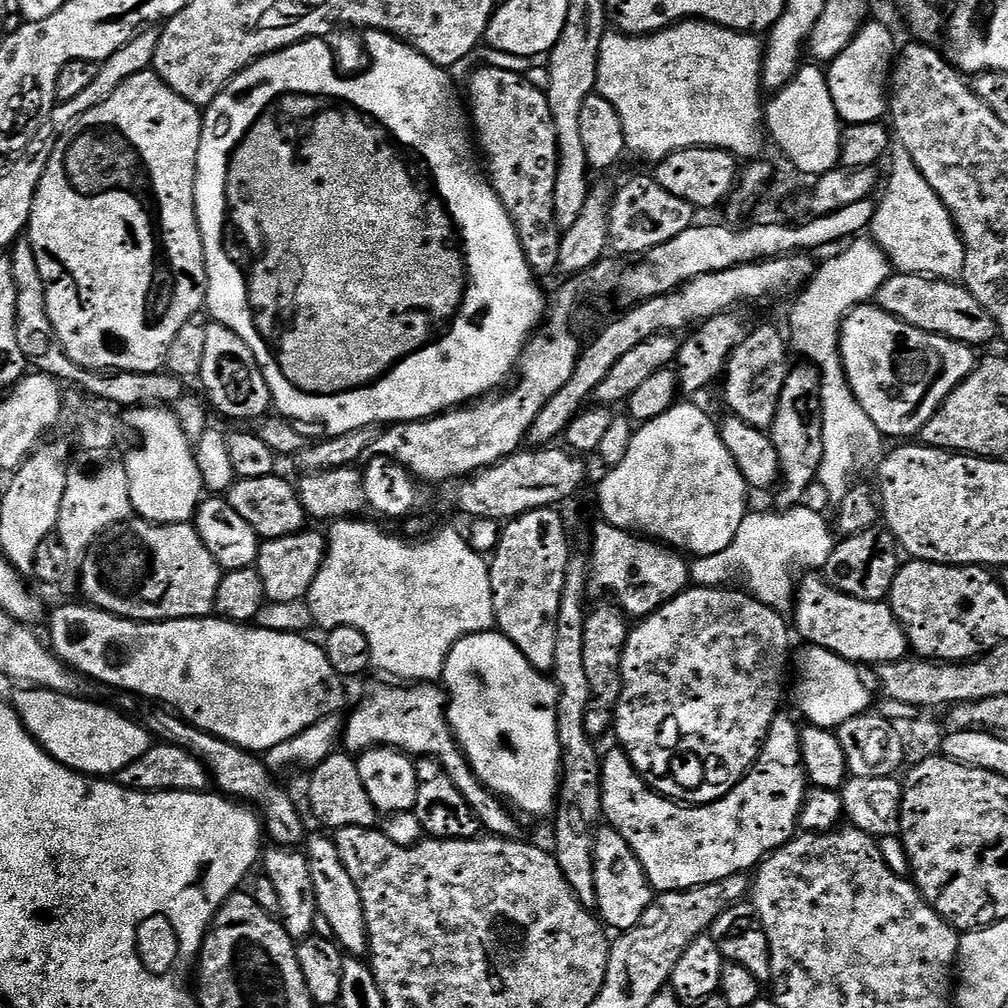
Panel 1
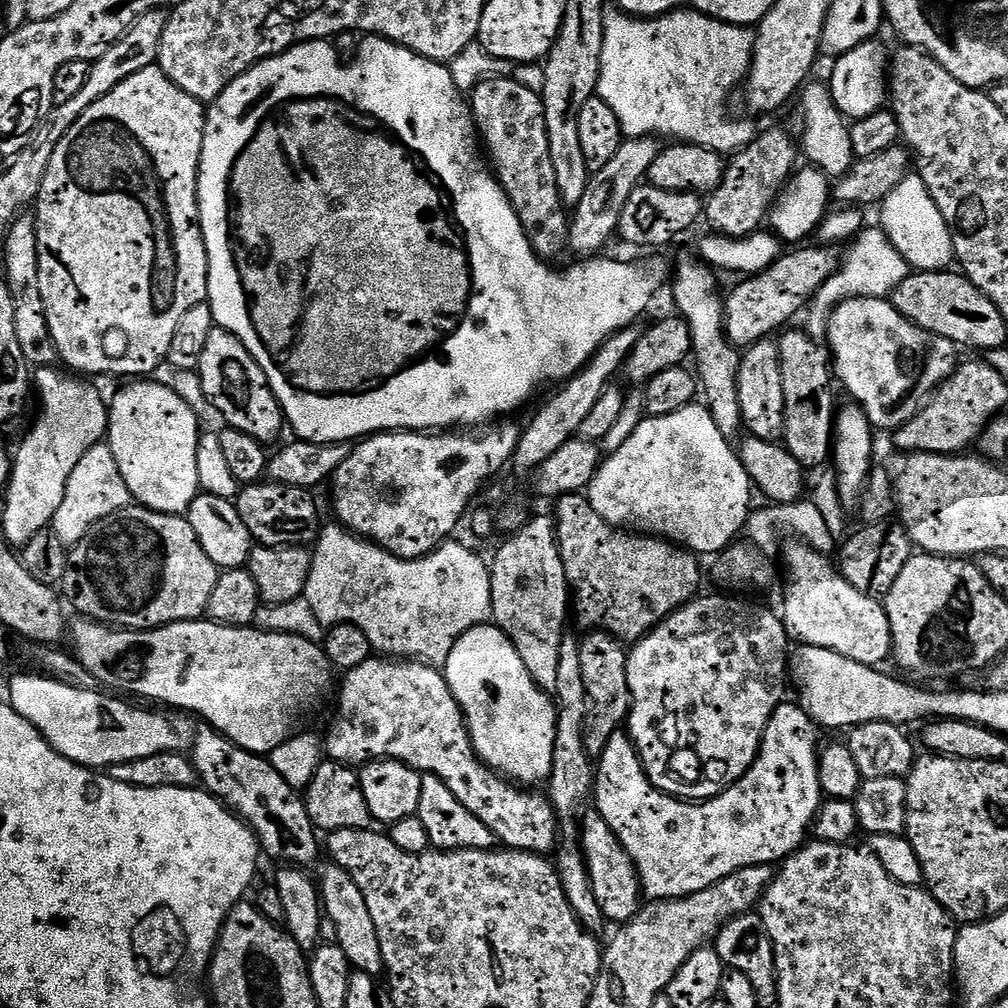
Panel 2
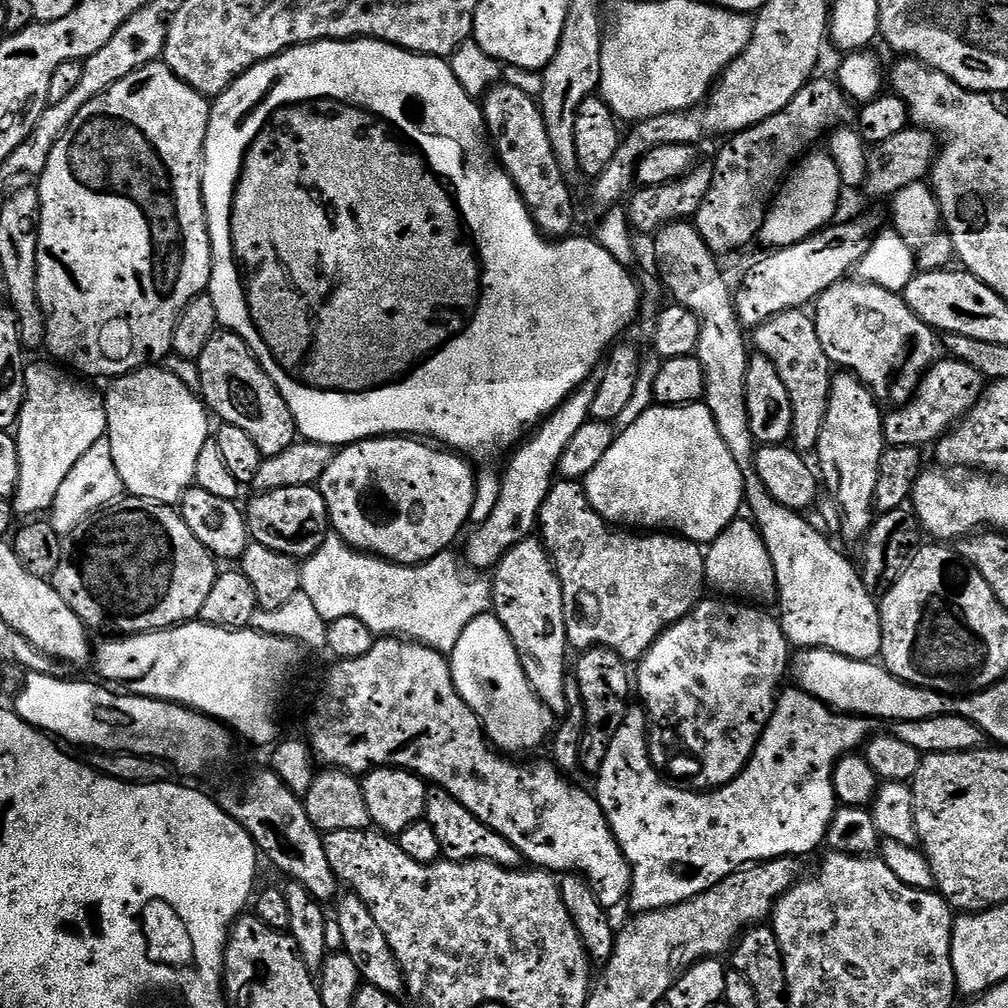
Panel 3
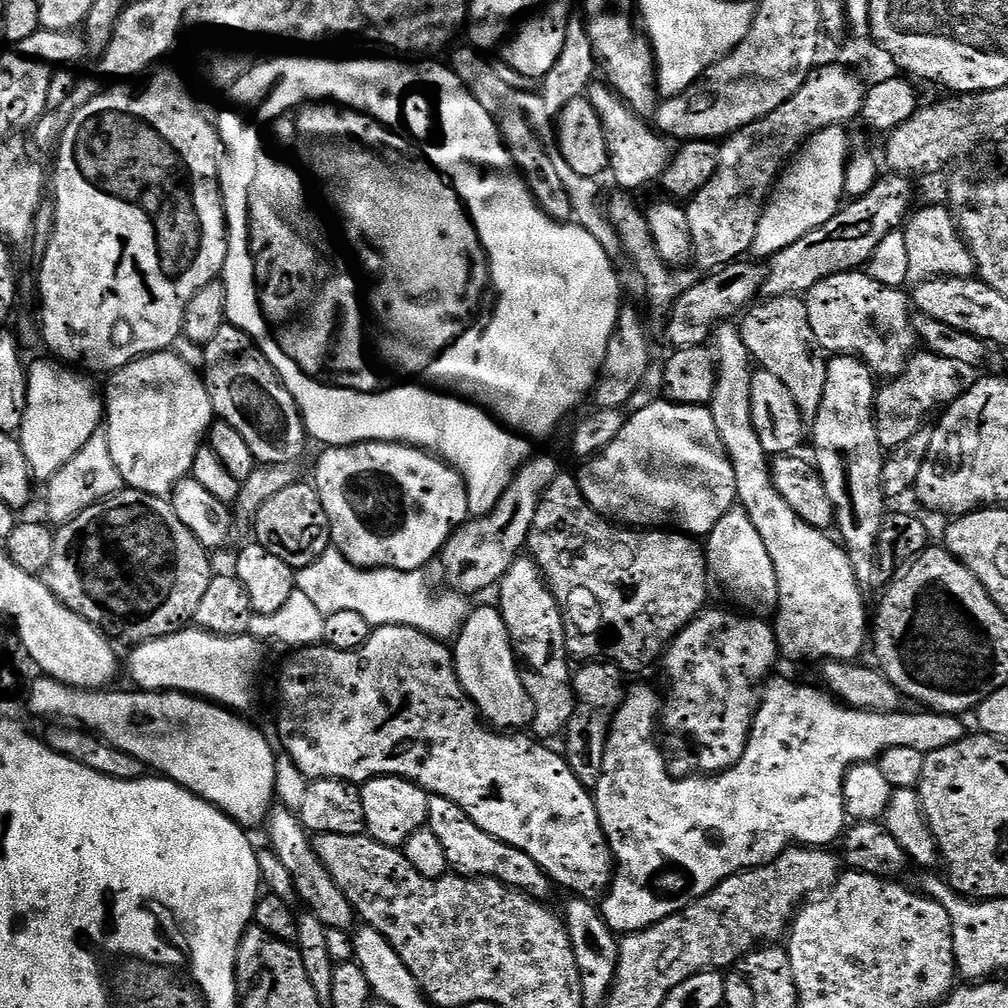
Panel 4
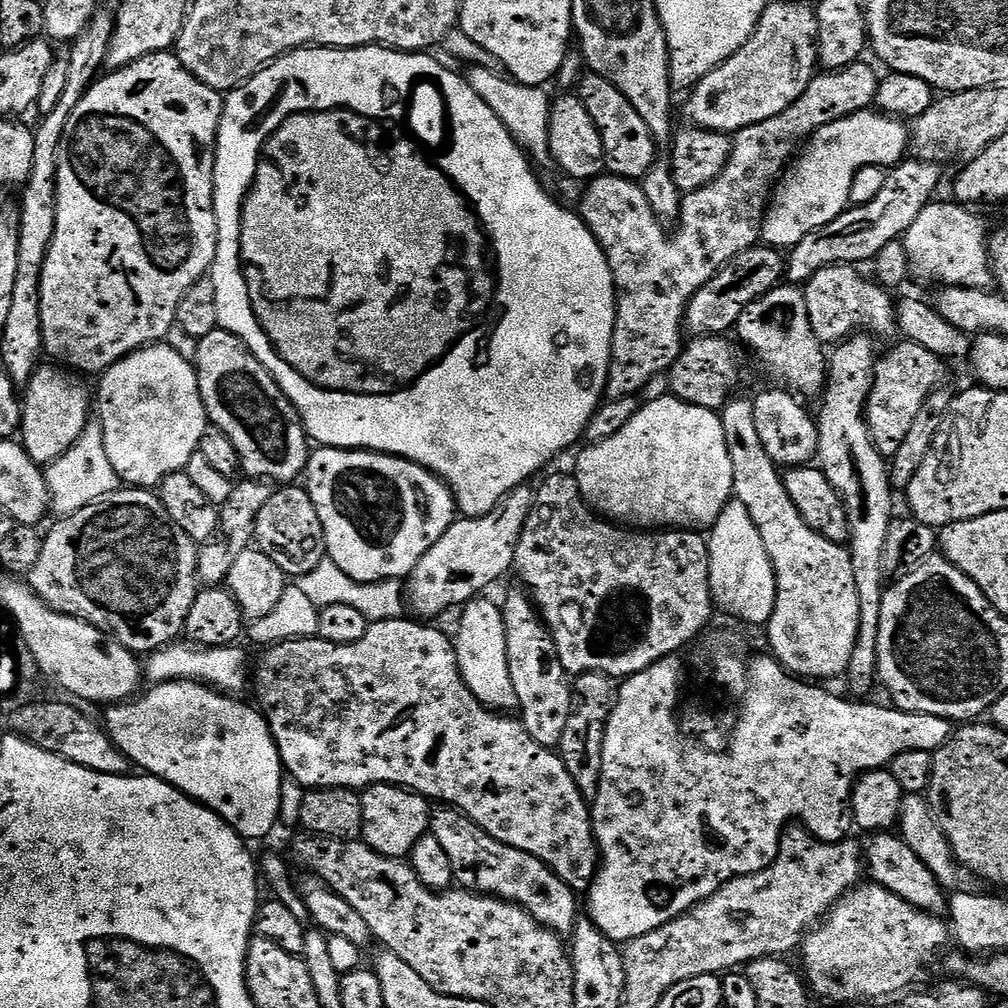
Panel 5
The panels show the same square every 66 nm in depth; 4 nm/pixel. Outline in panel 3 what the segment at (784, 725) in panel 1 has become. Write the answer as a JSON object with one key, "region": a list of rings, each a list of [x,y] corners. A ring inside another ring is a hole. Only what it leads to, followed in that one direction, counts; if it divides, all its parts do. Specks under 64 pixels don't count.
{"region":[[[785,687],[777,695],[776,708],[772,712],[772,716],[769,718],[768,725],[764,728],[764,733],[761,734],[759,742],[756,743],[756,749],[754,749],[752,756],[748,759],[747,766],[730,783],[724,784],[715,790],[691,790],[692,792],[687,792],[684,788],[675,788],[674,785],[667,784],[664,781],[667,779],[661,775],[656,765],[652,762],[650,755],[650,724],[646,719],[643,707],[629,707],[625,711],[622,726],[618,726],[618,734],[614,734],[614,738],[610,742],[610,750],[606,750],[606,762],[602,762],[602,770],[595,777],[596,788],[594,787],[594,795],[606,814],[608,825],[622,850],[622,854],[632,866],[630,904],[636,907],[635,911],[637,913],[653,912],[659,908],[669,908],[675,904],[681,904],[698,894],[710,891],[715,884],[722,882],[730,874],[739,872],[741,868],[746,868],[765,860],[804,858],[807,852],[812,852],[819,844],[823,845],[825,843],[832,815],[836,813],[838,807],[834,782],[832,781],[836,763],[838,763],[841,756],[855,753],[857,749],[868,743],[874,732],[874,729],[872,729],[874,724],[871,719],[861,718],[856,715],[837,714],[822,701],[816,700],[810,693],[804,692],[800,687],[788,687]]]}

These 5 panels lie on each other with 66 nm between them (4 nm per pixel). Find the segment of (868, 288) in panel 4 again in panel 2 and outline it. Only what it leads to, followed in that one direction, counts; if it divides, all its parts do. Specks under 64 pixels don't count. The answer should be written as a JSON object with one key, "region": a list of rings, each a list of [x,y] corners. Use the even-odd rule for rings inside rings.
{"region":[[[859,296],[842,302],[828,319],[826,348],[830,353],[830,364],[835,379],[853,396],[855,403],[863,409],[873,429],[895,430],[915,419],[928,405],[936,389],[952,377],[958,367],[958,346],[941,336],[922,330],[907,320],[892,304],[891,299],[878,296]]]}

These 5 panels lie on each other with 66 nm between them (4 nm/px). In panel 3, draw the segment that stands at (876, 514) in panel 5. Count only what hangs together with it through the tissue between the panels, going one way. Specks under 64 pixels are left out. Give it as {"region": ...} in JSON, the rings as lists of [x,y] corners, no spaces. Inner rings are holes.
{"region":[[[837,371],[832,377],[830,398],[826,406],[826,422],[822,424],[822,434],[816,443],[814,456],[815,459],[820,459],[818,472],[822,477],[823,487],[824,484],[828,487],[828,492],[836,503],[836,512],[840,515],[840,532],[848,540],[863,541],[864,535],[872,529],[874,489],[878,487],[878,470],[882,466],[885,451],[884,416],[881,405],[859,378],[850,372]]]}

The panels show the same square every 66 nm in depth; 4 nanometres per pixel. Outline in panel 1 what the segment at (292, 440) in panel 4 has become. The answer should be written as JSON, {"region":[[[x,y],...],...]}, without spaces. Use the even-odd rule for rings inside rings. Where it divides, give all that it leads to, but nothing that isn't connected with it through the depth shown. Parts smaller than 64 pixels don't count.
{"region":[[[212,322],[208,325],[206,351],[198,380],[199,383],[204,383],[203,395],[207,403],[232,420],[256,422],[267,417],[273,407],[268,383],[250,346],[246,346],[246,342],[242,342],[242,338],[238,338],[238,334],[234,334],[234,330],[230,330],[224,324]]]}

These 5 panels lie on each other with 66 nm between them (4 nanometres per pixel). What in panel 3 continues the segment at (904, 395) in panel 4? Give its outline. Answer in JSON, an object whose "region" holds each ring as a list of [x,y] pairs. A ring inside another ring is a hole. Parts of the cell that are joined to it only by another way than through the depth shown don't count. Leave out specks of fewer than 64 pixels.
{"region":[[[951,358],[937,359],[936,363],[928,369],[924,375],[924,381],[920,384],[920,388],[915,396],[903,405],[899,410],[892,410],[884,416],[884,439],[891,447],[908,446],[910,448],[920,448],[929,444],[935,445],[942,437],[948,435],[965,416],[980,401],[984,394],[986,381],[984,375],[978,370],[974,370],[974,366],[970,366],[961,360]]]}

